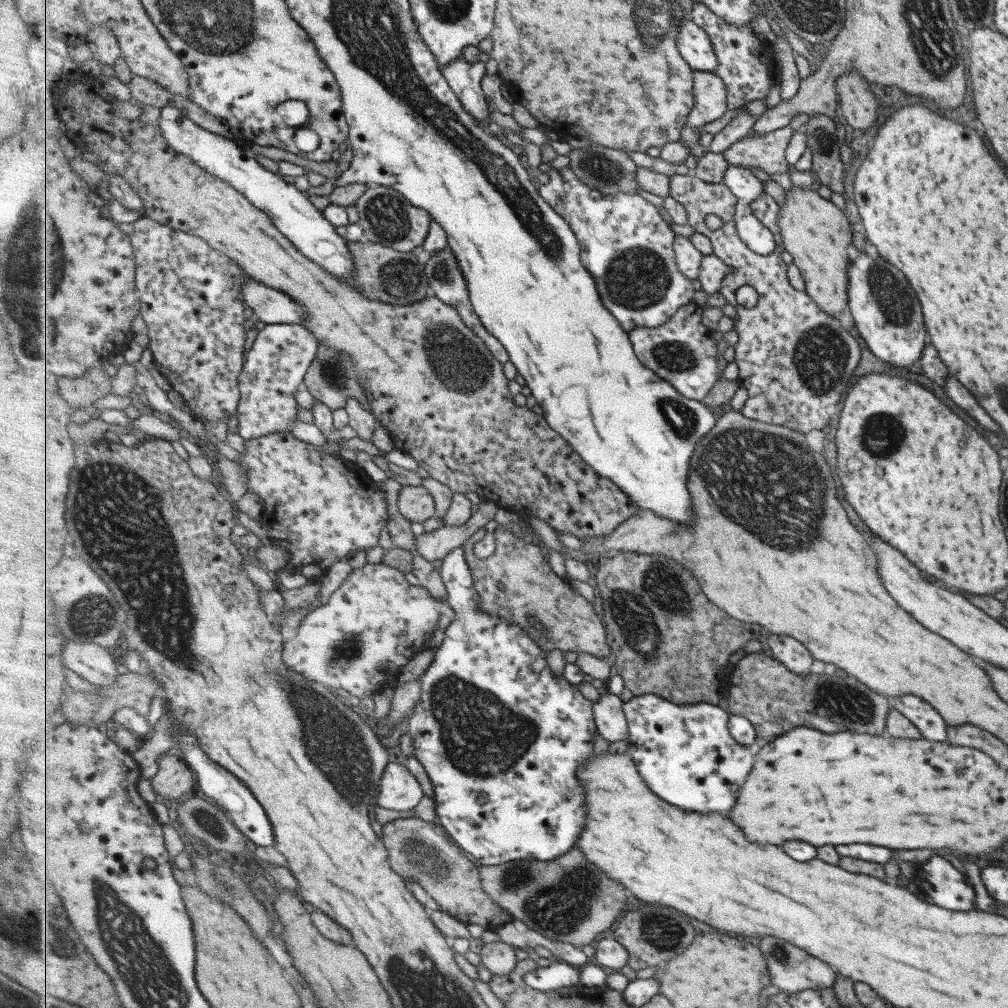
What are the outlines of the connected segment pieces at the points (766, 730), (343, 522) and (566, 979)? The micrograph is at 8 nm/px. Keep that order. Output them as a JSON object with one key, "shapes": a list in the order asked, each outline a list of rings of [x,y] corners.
{"shapes":[[[[751,653],[737,664],[737,670],[727,684],[728,689],[739,706],[731,708],[731,712],[747,716],[756,728],[757,748],[803,725],[827,734],[847,730],[881,735],[885,731],[885,717],[889,711],[887,697],[873,692],[853,676],[811,672],[807,676],[799,676],[773,656]]],[[[287,432],[244,441],[245,451],[236,462],[245,470],[247,490],[256,493],[265,508],[262,523],[291,553],[291,561],[284,570],[287,575],[302,574],[317,580],[323,577],[329,565],[349,560],[353,550],[379,546],[379,534],[388,528],[389,502],[382,486],[373,482],[355,462],[327,454],[318,445],[303,442]]],[[[556,961],[547,967],[527,973],[526,982],[539,990],[573,987],[581,980],[581,968],[567,962]]]]}

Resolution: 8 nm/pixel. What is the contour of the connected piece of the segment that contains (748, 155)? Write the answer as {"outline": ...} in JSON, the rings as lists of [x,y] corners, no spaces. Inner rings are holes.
{"outline":[[[789,125],[763,135],[751,132],[723,154],[732,166],[761,169],[769,175],[789,174],[786,150],[795,133]]]}

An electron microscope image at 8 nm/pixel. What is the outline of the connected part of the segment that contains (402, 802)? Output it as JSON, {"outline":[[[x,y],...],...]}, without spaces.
{"outline":[[[395,757],[383,774],[381,792],[375,803],[389,810],[411,810],[425,795],[418,777],[406,767],[404,761]]]}

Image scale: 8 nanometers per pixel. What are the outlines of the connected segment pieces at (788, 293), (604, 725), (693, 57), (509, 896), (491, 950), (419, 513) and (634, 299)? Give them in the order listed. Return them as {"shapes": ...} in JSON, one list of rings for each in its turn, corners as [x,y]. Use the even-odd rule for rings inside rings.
{"shapes":[[[[678,175],[670,178],[671,196],[684,206],[689,213],[688,224],[697,233],[707,236],[713,244],[714,254],[727,265],[734,269],[733,273],[727,273],[723,278],[721,294],[727,299],[737,312],[737,320],[734,322],[734,330],[739,335],[739,341],[735,344],[735,361],[739,364],[741,386],[747,390],[747,399],[741,407],[741,414],[749,419],[760,420],[766,423],[786,426],[803,432],[809,436],[809,430],[817,430],[818,435],[823,431],[823,426],[827,424],[827,408],[835,406],[839,402],[839,396],[848,390],[853,368],[859,362],[859,346],[857,342],[849,336],[849,331],[843,330],[839,326],[839,320],[833,316],[827,316],[810,296],[804,291],[796,289],[790,283],[788,276],[788,264],[781,258],[785,252],[782,228],[780,227],[781,207],[773,200],[769,194],[759,196],[757,200],[750,203],[757,218],[773,231],[776,237],[777,246],[773,253],[763,256],[751,250],[747,244],[739,237],[735,214],[737,214],[738,196],[723,182],[721,184],[711,184],[695,176]],[[709,214],[715,214],[721,218],[723,226],[717,230],[709,230],[705,224],[705,218]],[[745,284],[753,287],[757,294],[757,304],[751,308],[745,308],[737,302],[737,290]]],[[[606,693],[594,703],[595,723],[598,732],[611,744],[628,740],[630,736],[628,721],[623,709],[625,702],[619,695]]],[[[691,18],[681,22],[677,44],[692,69],[716,72],[719,68],[719,57],[715,53],[709,33]]],[[[579,848],[551,862],[527,859],[499,866],[481,865],[481,875],[485,891],[501,907],[511,911],[515,919],[522,920],[529,928],[551,940],[571,943],[580,948],[591,944],[597,934],[613,929],[621,912],[625,913],[623,908],[629,900],[627,888],[619,880],[609,878],[609,874],[599,866],[587,862],[587,856]]],[[[501,940],[484,943],[479,953],[482,956],[482,964],[492,975],[511,974],[519,962],[515,947]]],[[[425,485],[404,486],[398,500],[401,514],[411,522],[425,522],[437,516],[434,496]]],[[[570,166],[561,170],[551,169],[547,172],[548,182],[540,186],[540,194],[569,222],[578,242],[582,245],[582,263],[595,276],[599,284],[599,294],[603,296],[603,304],[619,316],[628,333],[635,328],[657,328],[669,322],[679,308],[693,303],[695,286],[693,279],[683,275],[679,270],[674,243],[675,232],[670,224],[659,214],[658,206],[653,206],[639,194],[601,194],[601,190],[589,188],[587,182],[579,178]]]]}

